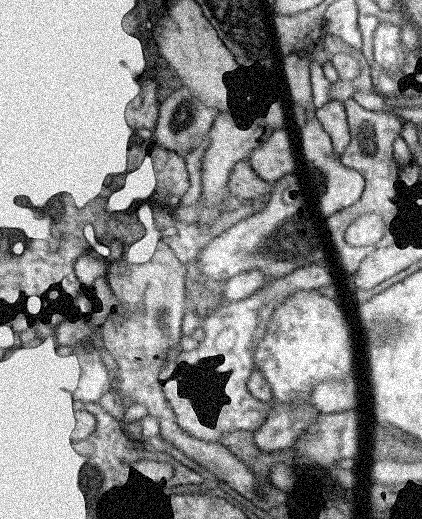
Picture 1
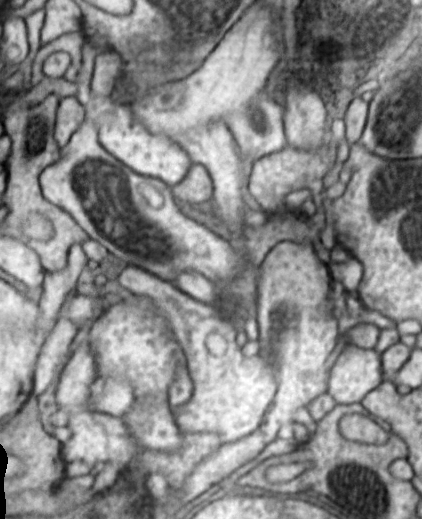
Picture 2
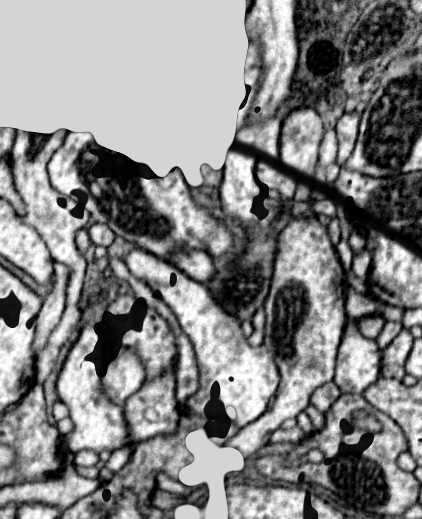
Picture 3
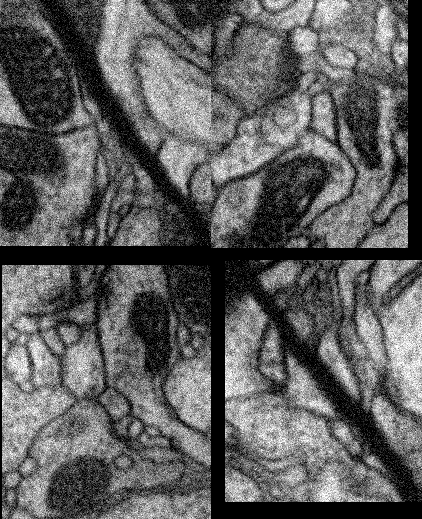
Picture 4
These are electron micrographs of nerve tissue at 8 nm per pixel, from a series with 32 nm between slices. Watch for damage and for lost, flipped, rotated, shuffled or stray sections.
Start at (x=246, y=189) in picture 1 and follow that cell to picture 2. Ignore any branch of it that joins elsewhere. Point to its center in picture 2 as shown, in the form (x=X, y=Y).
(x=197, y=188)

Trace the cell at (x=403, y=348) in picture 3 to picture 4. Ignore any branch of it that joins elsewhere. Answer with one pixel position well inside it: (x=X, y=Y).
(x=46, y=370)

